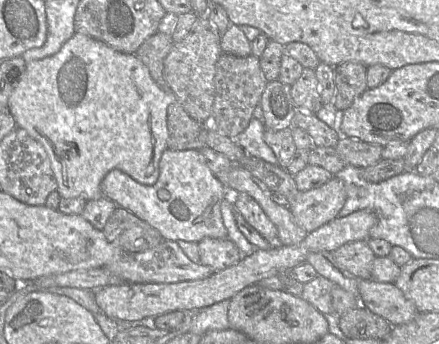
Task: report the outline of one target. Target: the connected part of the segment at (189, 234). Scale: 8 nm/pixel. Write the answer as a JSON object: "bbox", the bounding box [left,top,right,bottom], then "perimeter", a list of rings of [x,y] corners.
{"bbox":[101,149,228,243],"perimeter":[[[165,149],[159,160],[159,177],[154,185],[141,184],[125,172],[112,169],[102,180],[101,191],[103,196],[112,200],[117,206],[130,211],[158,230],[164,240],[198,243],[207,237],[228,237],[221,214],[221,202],[225,196],[225,186],[211,172],[199,150]]]}

